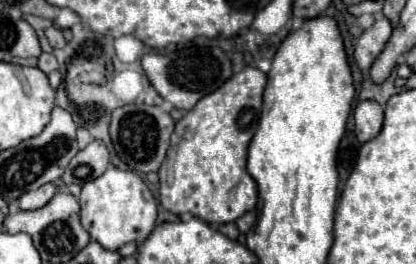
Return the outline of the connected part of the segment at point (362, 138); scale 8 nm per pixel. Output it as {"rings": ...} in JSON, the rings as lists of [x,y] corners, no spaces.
{"rings":[[[373,100],[359,102],[353,116],[355,116],[355,134],[359,142],[369,142],[381,132],[383,108],[377,102]]]}

